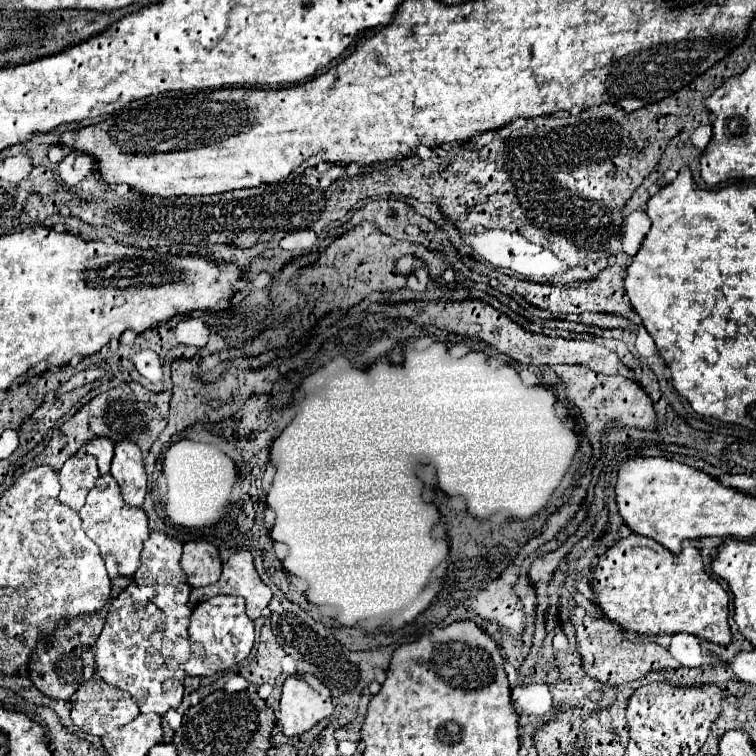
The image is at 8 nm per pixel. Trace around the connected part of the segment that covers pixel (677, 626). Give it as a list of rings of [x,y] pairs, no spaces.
[[[630,534],[614,542],[608,552],[598,556],[598,564],[592,570],[592,592],[596,596],[596,608],[608,618],[616,622],[624,632],[630,634],[678,634],[688,632],[700,636],[714,644],[728,644],[732,640],[728,626],[728,594],[726,590],[704,572],[702,556],[698,548],[694,548],[688,540],[682,542],[682,552],[672,554],[652,538]]]

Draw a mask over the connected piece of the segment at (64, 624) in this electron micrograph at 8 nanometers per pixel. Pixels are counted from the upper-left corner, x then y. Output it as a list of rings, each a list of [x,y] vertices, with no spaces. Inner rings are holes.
[[[116,576],[112,578],[112,592],[110,592],[110,600],[106,602],[106,606],[100,612],[94,614],[80,614],[76,618],[62,618],[56,626],[56,630],[52,634],[46,634],[40,638],[40,642],[36,644],[36,648],[30,654],[28,660],[28,674],[34,682],[34,686],[50,696],[50,698],[60,698],[60,700],[70,700],[72,694],[94,676],[94,656],[96,656],[96,640],[100,636],[100,630],[104,626],[106,614],[110,610],[110,602],[126,588],[130,586],[134,580],[132,578],[124,578],[124,576]]]

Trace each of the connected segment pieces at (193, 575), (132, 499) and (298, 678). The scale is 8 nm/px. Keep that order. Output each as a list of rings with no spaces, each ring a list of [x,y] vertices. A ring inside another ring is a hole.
[[[210,542],[184,544],[184,554],[182,554],[180,564],[192,588],[216,584],[222,574],[222,560],[218,556],[216,546],[212,546]]]
[[[124,440],[114,446],[110,474],[116,478],[124,502],[128,502],[130,506],[142,506],[146,494],[146,472],[142,452],[134,442]]]
[[[294,674],[286,678],[278,718],[284,736],[308,732],[314,724],[328,718],[332,710],[330,690],[318,678],[312,674]],[[304,678],[312,678],[312,684],[308,684]]]

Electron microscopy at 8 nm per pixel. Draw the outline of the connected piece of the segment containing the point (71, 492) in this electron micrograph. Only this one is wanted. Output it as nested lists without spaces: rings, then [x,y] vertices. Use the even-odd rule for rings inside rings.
[[[74,454],[68,458],[60,470],[60,502],[68,504],[72,510],[80,510],[98,476],[96,460],[90,454]]]

